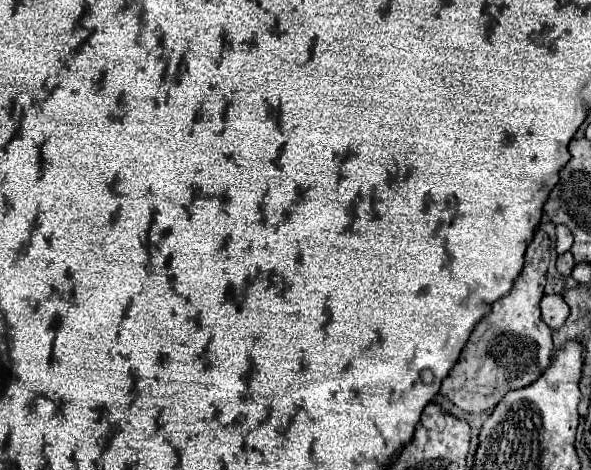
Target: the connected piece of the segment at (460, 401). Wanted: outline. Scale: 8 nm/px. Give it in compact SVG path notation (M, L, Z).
M543 230L535 232L527 248L523 270L519 272L511 292L499 298L491 312L485 314L473 328L457 364L441 382L439 394L463 412L487 412L511 390L529 386L549 366L553 342L551 330L541 320L539 302L543 298L545 274L549 266L549 236Z

